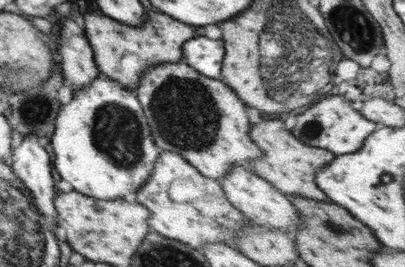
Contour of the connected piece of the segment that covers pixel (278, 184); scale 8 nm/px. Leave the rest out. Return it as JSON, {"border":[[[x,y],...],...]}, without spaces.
{"border":[[[265,116],[265,120],[261,120],[259,124],[251,125],[249,137],[262,151],[261,158],[251,159],[250,162],[247,162],[246,166],[250,170],[267,180],[283,194],[330,202],[325,193],[317,187],[316,178],[317,172],[321,172],[323,167],[326,167],[333,159],[337,158],[333,155],[333,152],[303,144],[287,130],[286,123],[276,116]]]}

